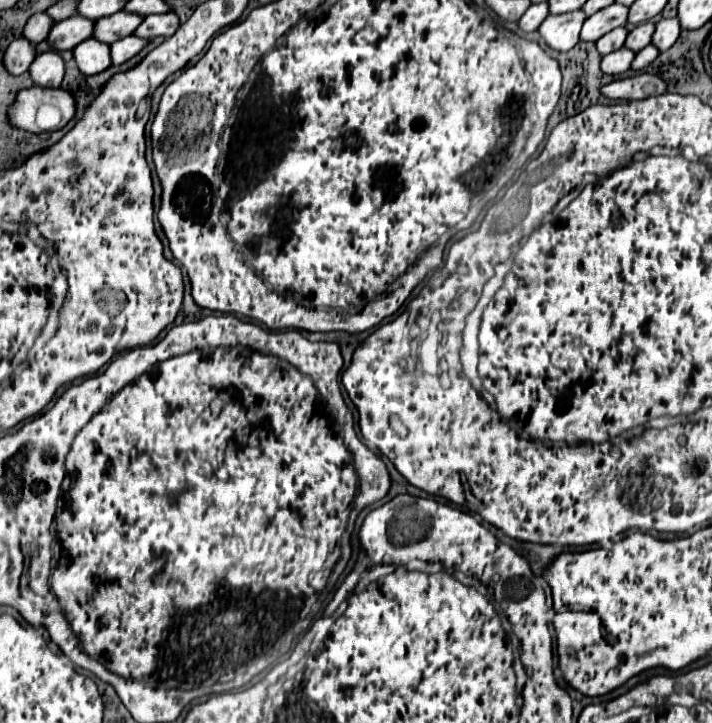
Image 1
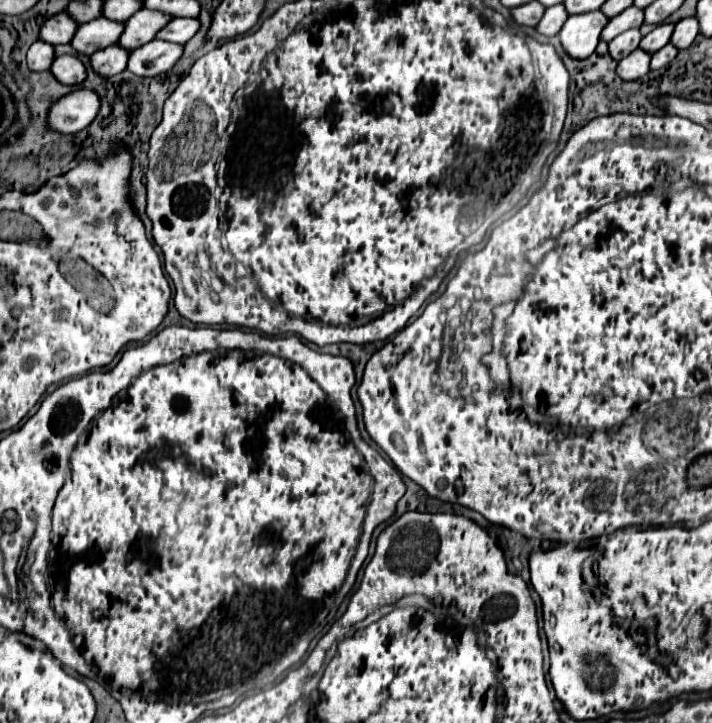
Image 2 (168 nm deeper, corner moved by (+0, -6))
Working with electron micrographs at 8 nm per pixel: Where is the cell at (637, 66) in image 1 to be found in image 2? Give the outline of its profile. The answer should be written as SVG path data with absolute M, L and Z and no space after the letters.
M667 43L665 47L661 47L659 51L655 51L653 55L651 55L651 69L661 69L663 65L667 65L673 57L677 55L677 49L671 45L671 43Z

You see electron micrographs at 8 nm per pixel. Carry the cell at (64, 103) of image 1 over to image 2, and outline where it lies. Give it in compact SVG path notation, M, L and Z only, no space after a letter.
M75 89L53 101L47 113L47 127L63 135L77 133L95 119L97 111L99 111L97 93L89 89Z

